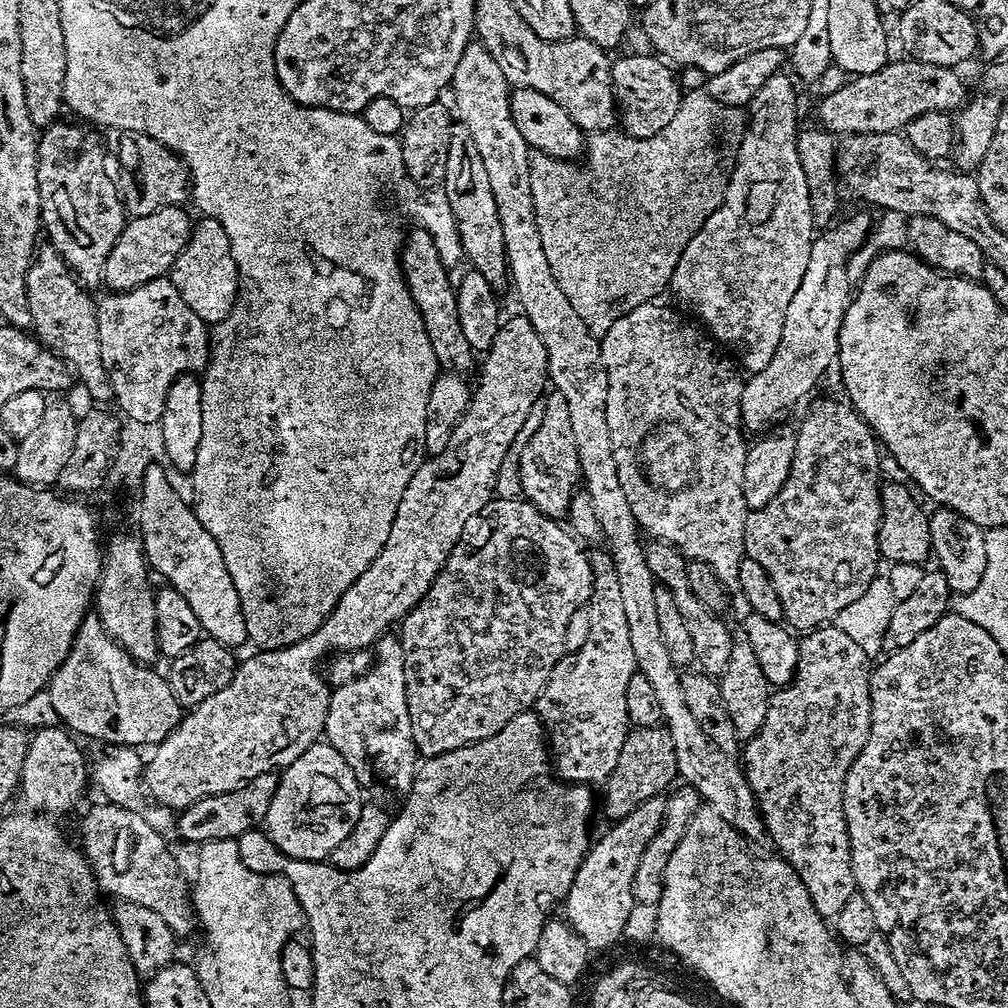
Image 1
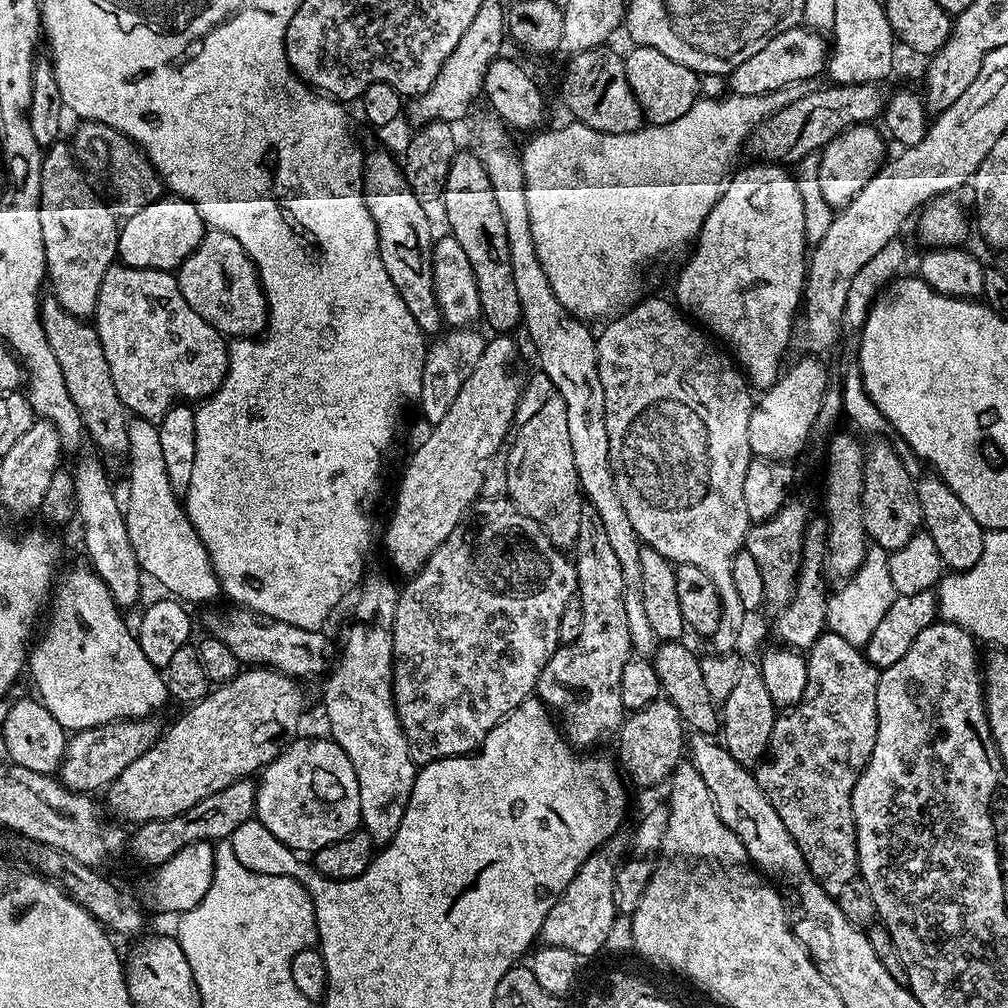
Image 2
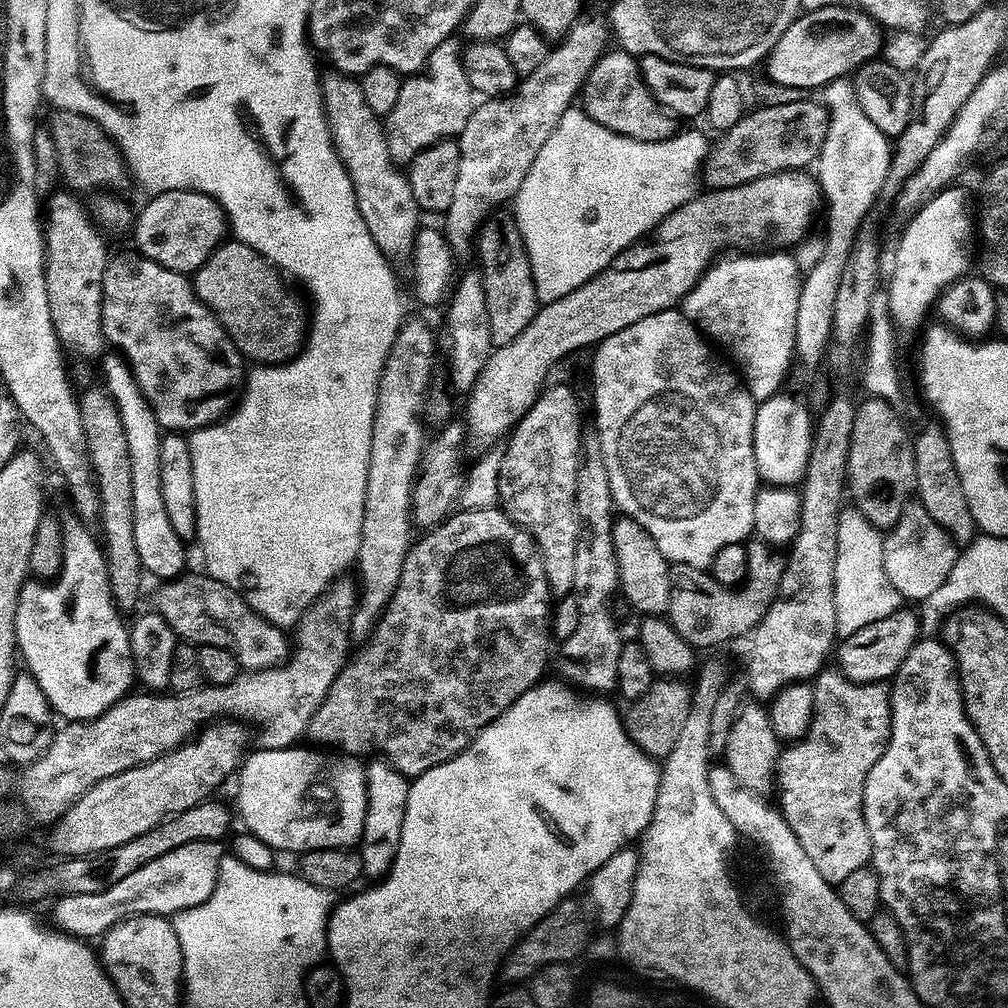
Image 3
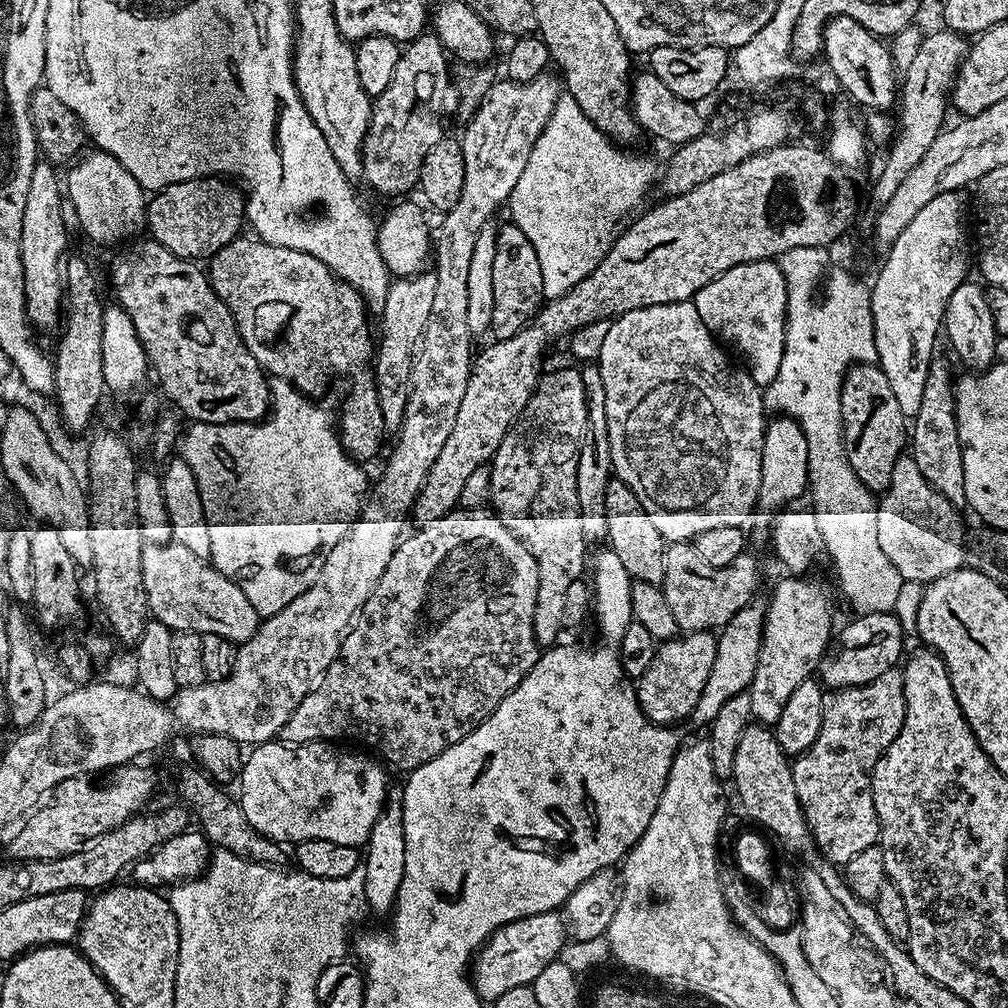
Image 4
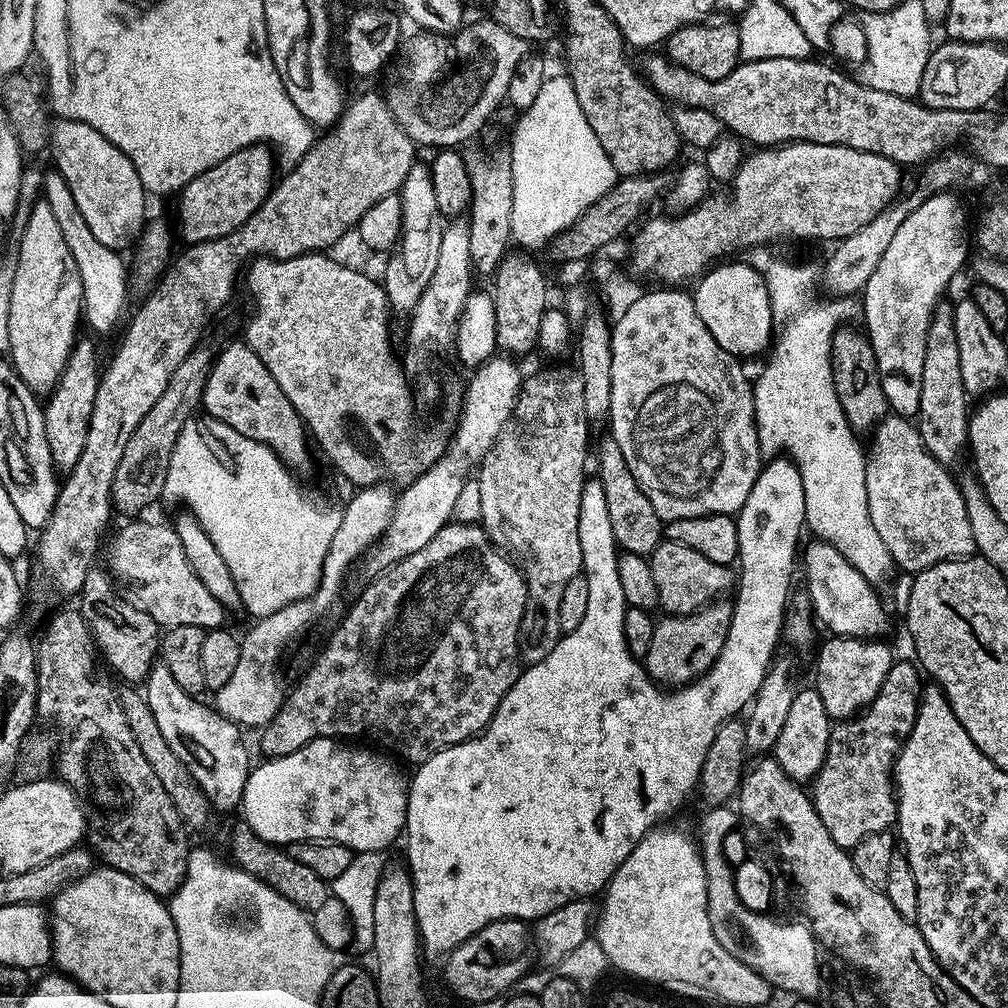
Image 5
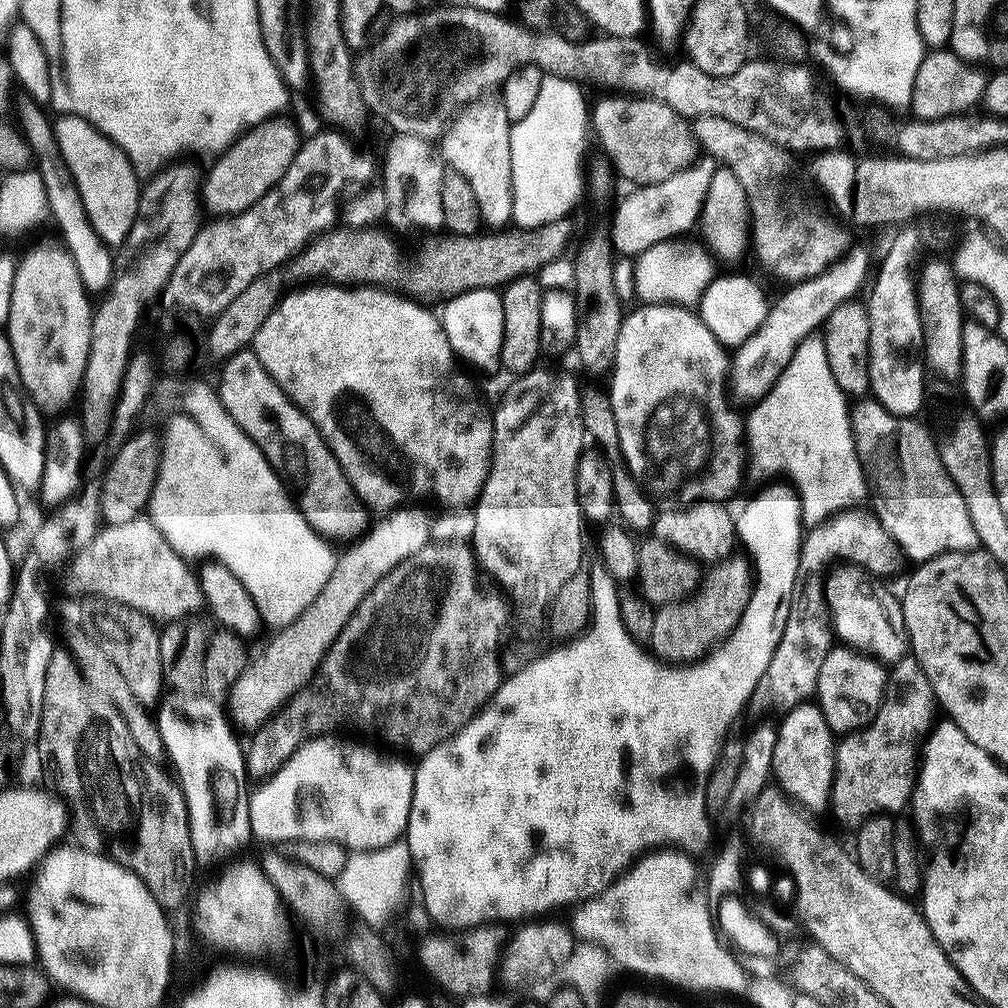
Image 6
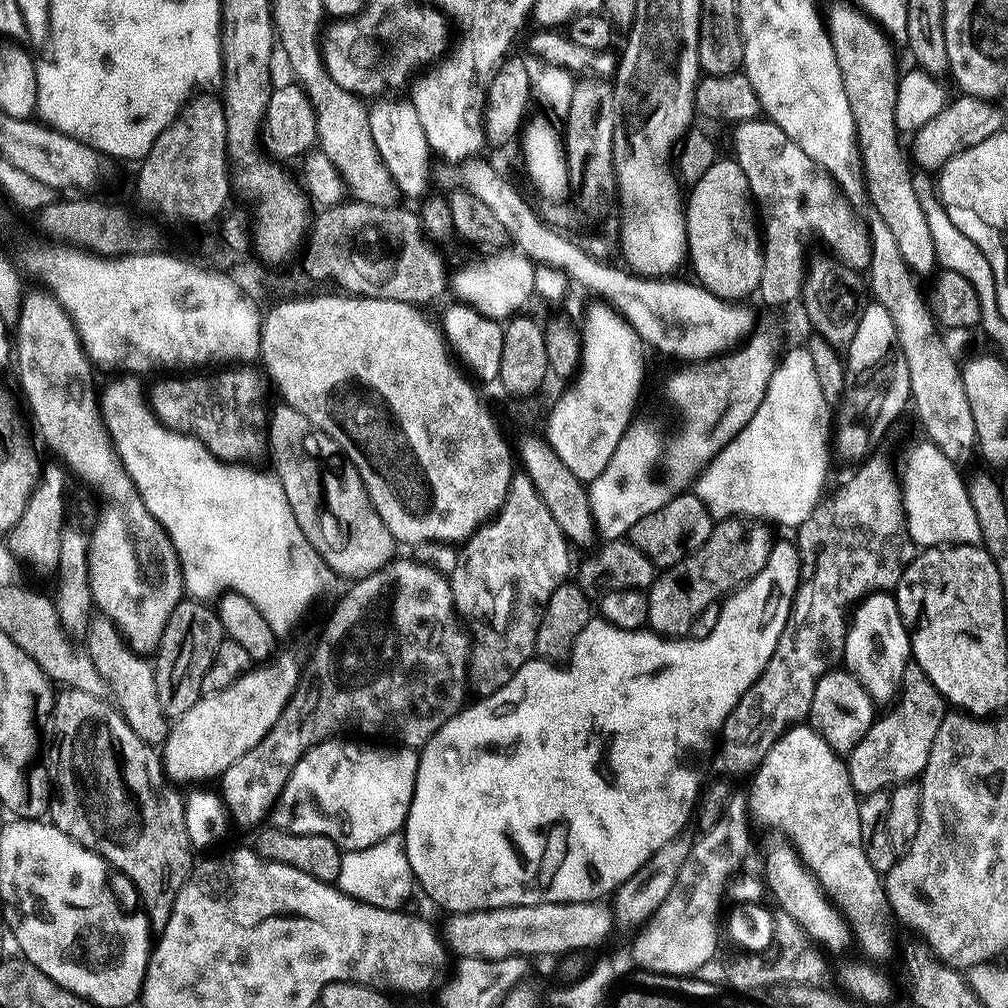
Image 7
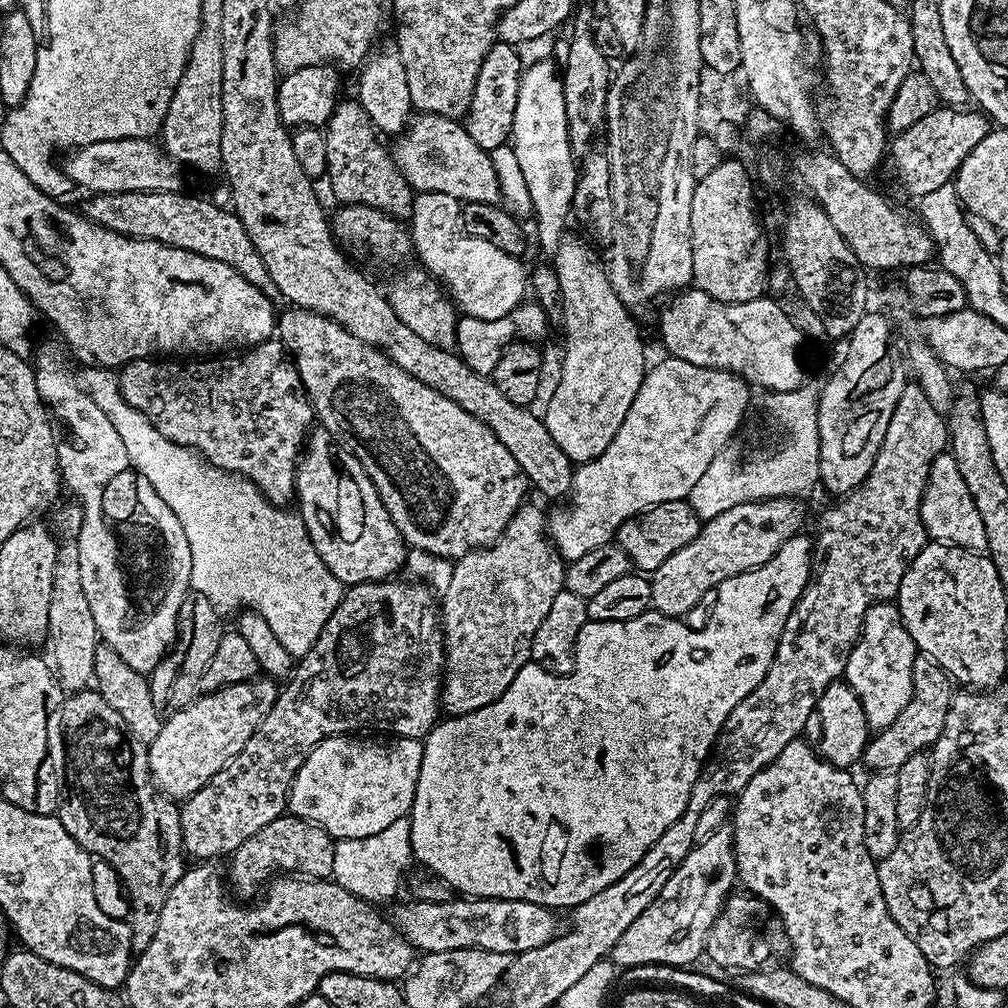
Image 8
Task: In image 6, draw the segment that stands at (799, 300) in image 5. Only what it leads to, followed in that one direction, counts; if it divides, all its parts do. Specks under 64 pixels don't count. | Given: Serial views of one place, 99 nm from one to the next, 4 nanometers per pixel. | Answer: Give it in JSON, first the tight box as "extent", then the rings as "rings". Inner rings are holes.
{"extent":[746,334,866,526],"rings":[[[813,334],[796,347],[786,370],[772,389],[751,405],[748,420],[746,416],[746,456],[752,459],[753,470],[764,476],[785,472],[792,479],[801,521],[808,526],[855,505],[864,492],[866,473],[856,452],[850,406],[844,400],[846,394],[830,374],[824,341]]]}

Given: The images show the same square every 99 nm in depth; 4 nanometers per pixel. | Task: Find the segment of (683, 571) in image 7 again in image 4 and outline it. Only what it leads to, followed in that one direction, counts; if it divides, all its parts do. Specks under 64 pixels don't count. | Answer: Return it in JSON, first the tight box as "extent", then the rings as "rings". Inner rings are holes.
{"extent":[635,632,717,726],"rings":[[[689,632],[677,634],[670,640],[665,640],[657,647],[654,654],[654,662],[650,662],[646,674],[642,674],[640,680],[635,681],[636,700],[640,703],[640,709],[644,719],[651,724],[662,724],[665,726],[679,725],[679,720],[688,720],[692,711],[698,706],[698,702],[704,693],[706,682],[712,673],[714,658],[716,657],[717,637],[712,632]]]}

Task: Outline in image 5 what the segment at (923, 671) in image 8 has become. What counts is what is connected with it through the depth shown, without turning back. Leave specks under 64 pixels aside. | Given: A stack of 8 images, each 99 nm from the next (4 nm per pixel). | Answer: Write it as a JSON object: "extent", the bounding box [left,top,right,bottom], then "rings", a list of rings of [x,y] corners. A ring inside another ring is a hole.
{"extent":[810,659,922,850],"rings":[[[897,659],[893,663],[890,674],[886,674],[878,694],[868,703],[868,707],[863,712],[855,718],[833,723],[826,758],[818,774],[811,781],[810,795],[812,805],[818,810],[818,818],[822,818],[826,830],[830,830],[830,838],[834,838],[834,842],[838,842],[838,846],[845,850],[856,848],[858,842],[862,842],[862,838],[870,834],[889,831],[896,823],[896,794],[894,791],[896,755],[900,752],[900,747],[904,745],[914,726],[922,695],[921,669],[911,659],[909,660]]]}

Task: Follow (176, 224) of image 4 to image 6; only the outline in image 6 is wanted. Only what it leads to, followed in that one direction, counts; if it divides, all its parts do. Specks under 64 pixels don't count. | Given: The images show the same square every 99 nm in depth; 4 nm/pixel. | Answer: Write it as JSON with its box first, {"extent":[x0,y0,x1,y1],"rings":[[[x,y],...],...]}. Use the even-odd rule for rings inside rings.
{"extent":[202,118,302,217],"rings":[[[269,118],[255,128],[249,128],[235,144],[228,145],[221,160],[209,174],[207,172],[202,182],[202,196],[207,207],[209,204],[216,211],[217,217],[244,212],[261,200],[280,181],[282,174],[286,174],[290,162],[294,162],[302,136],[296,133],[294,125],[278,119],[282,118]]]}

